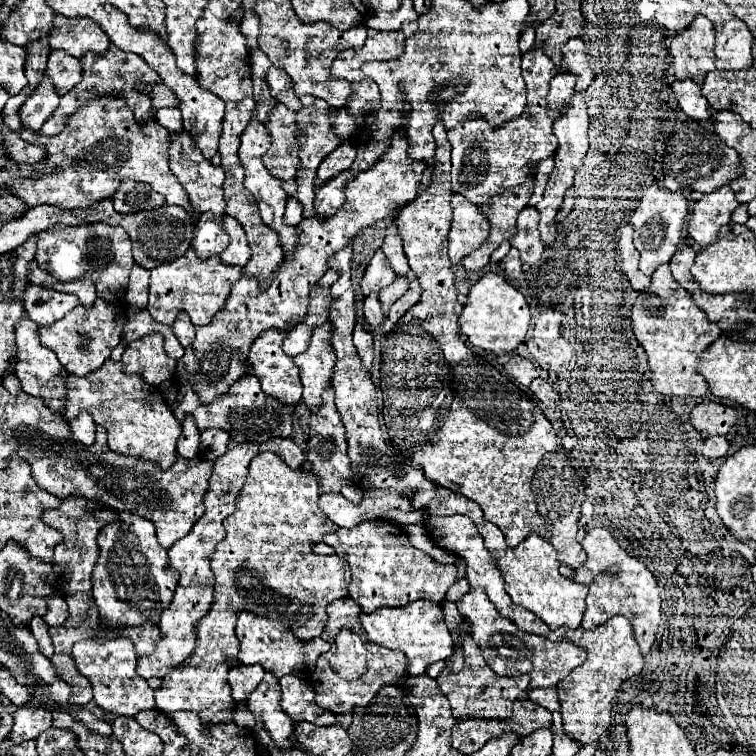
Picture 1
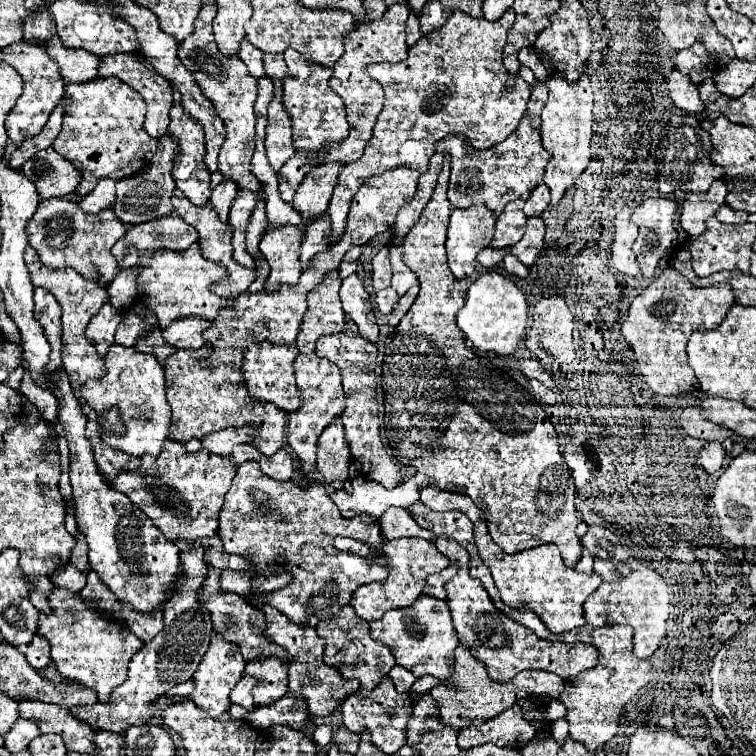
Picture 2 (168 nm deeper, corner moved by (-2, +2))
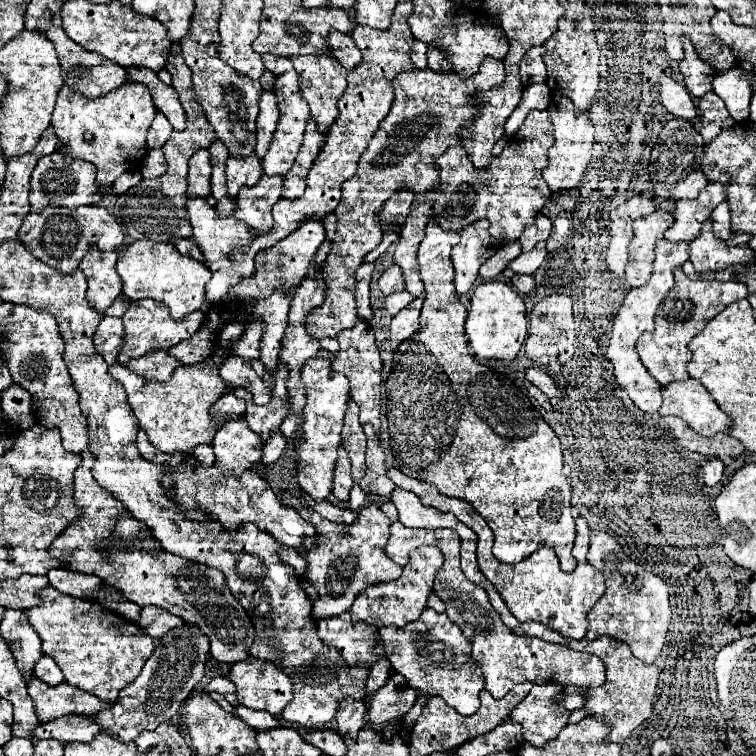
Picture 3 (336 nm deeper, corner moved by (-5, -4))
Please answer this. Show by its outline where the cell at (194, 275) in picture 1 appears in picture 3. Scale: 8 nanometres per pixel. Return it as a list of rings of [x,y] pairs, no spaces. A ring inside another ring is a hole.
[[[153,240],[131,242],[119,254],[117,274],[123,280],[123,294],[129,300],[157,300],[169,308],[169,314],[175,320],[183,320],[183,316],[189,316],[191,312],[207,316],[211,310],[211,304],[205,298],[205,284],[211,280],[211,272],[199,260],[195,262],[191,256],[179,254],[171,244]]]

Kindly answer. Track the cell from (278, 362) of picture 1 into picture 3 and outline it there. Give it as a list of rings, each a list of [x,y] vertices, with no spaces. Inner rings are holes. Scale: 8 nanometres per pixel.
[[[253,360],[251,366],[263,380],[267,380],[267,386],[271,388],[269,404],[265,406],[247,404],[247,412],[245,412],[245,420],[249,428],[253,428],[265,442],[269,438],[269,432],[289,416],[289,398],[291,398],[287,392],[289,370],[281,362],[277,364],[275,370],[267,370],[261,360]]]

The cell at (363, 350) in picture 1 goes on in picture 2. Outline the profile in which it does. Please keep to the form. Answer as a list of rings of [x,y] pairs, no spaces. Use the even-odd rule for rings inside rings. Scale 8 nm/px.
[[[350,274],[340,288],[340,300],[344,312],[356,322],[360,336],[368,338],[370,342],[378,340],[378,322],[372,310],[370,294],[364,290],[360,278],[356,274]]]

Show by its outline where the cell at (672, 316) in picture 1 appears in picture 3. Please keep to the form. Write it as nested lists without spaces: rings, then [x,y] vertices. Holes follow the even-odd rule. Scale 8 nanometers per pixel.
[[[677,268],[673,274],[675,286],[665,296],[663,304],[659,304],[659,312],[655,314],[655,330],[645,332],[637,340],[637,352],[641,356],[643,366],[661,386],[667,386],[677,380],[689,380],[689,372],[685,368],[685,364],[691,360],[691,352],[687,348],[689,340],[695,338],[707,326],[707,322],[719,312],[723,312],[729,304],[747,296],[747,286],[741,282],[693,282],[683,274],[681,268]]]

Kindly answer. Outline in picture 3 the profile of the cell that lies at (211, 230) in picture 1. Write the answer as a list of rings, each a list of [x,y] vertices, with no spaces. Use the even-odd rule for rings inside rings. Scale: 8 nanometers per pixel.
[[[255,154],[249,158],[229,158],[225,172],[227,172],[227,190],[231,198],[235,198],[243,186],[255,186],[263,176],[261,162],[257,160]]]

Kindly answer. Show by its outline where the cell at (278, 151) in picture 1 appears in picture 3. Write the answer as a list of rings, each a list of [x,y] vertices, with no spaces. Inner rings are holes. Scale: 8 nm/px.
[[[289,70],[285,74],[281,74],[275,82],[275,88],[273,92],[277,94],[279,98],[279,122],[277,122],[277,130],[273,134],[273,140],[269,144],[269,150],[267,150],[267,156],[263,158],[261,166],[263,166],[263,172],[267,176],[285,176],[287,170],[291,168],[291,164],[295,162],[295,156],[301,148],[301,142],[303,142],[303,132],[305,132],[305,126],[307,126],[307,120],[309,120],[309,108],[307,108],[307,102],[301,98],[301,92],[299,92],[299,84],[297,84],[297,72],[295,70]]]

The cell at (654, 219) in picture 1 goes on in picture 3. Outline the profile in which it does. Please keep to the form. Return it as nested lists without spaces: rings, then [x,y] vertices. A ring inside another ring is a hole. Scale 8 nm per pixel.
[[[655,210],[633,222],[635,236],[629,246],[629,264],[623,276],[629,286],[643,286],[651,278],[655,244],[663,238],[663,232],[671,228],[671,216],[667,210]]]

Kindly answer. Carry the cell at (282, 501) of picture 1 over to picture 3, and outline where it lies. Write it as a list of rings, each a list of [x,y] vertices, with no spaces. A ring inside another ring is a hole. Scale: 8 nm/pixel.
[[[283,490],[279,494],[279,500],[285,506],[295,508],[303,516],[303,520],[307,520],[313,528],[317,528],[315,548],[297,548],[299,556],[307,562],[303,578],[305,578],[305,582],[313,584],[319,592],[319,596],[313,600],[313,610],[311,610],[313,620],[343,614],[345,610],[351,608],[355,596],[359,592],[363,592],[365,588],[383,584],[383,582],[391,582],[401,576],[403,568],[385,554],[385,544],[389,540],[391,522],[377,506],[363,506],[353,524],[337,524],[337,522],[331,522],[331,520],[315,514],[311,508],[305,508],[287,490]]]

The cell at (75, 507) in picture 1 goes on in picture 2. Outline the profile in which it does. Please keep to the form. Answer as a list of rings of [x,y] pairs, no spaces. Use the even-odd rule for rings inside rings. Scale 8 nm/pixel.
[[[84,534],[76,536],[76,548],[72,550],[70,564],[80,566],[80,570],[88,570],[88,546],[84,542]]]

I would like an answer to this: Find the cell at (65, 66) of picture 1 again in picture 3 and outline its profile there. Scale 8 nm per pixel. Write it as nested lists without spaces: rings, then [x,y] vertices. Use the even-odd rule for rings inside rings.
[[[49,28],[47,38],[55,44],[57,56],[59,56],[59,64],[61,64],[61,76],[65,80],[65,84],[77,92],[81,92],[87,98],[99,98],[105,96],[107,92],[119,88],[121,84],[127,82],[127,70],[121,68],[119,64],[95,54],[95,52],[87,52],[85,48],[81,48],[79,44],[75,44],[65,32],[63,28]]]

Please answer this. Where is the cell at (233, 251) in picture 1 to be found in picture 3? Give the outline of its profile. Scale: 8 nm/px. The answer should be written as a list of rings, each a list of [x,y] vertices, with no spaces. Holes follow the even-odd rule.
[[[263,176],[255,186],[241,188],[233,216],[249,226],[253,236],[269,232],[273,226],[271,206],[281,198],[281,176]]]

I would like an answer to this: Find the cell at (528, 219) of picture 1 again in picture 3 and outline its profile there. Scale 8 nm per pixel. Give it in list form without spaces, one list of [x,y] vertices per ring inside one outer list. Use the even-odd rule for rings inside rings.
[[[543,240],[543,242],[539,242],[531,252],[519,254],[519,256],[509,264],[509,268],[511,268],[513,272],[519,272],[519,274],[535,274],[535,270],[541,266],[541,262],[543,262],[545,256],[547,256],[545,244],[547,244],[547,242]]]

